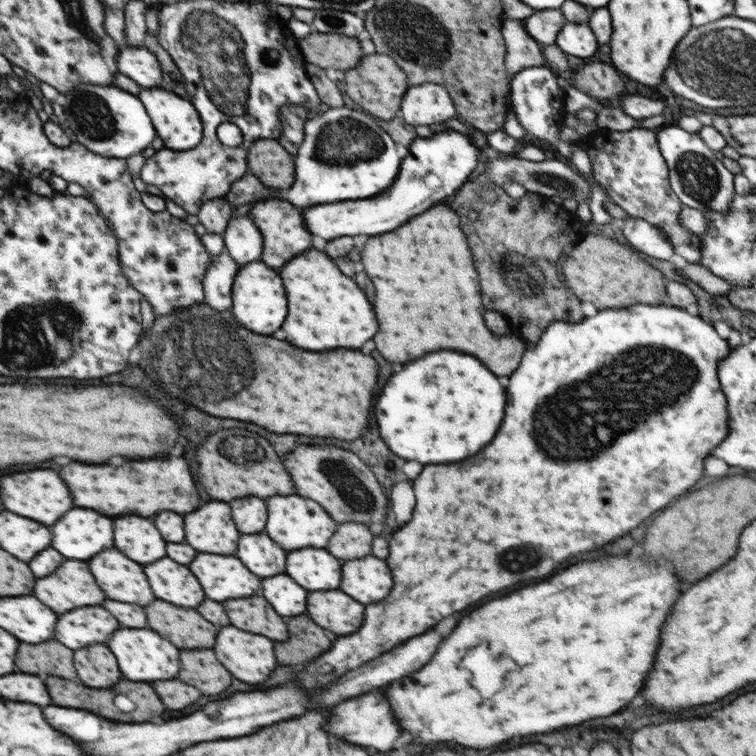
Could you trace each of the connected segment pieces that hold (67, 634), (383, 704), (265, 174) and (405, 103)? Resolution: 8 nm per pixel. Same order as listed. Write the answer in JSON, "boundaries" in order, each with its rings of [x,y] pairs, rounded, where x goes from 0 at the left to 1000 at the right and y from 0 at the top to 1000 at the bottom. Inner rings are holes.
{"boundaries":[[[[111,802],[79,815],[74,847],[85,849],[93,860],[103,860],[122,849],[140,849],[153,831],[156,823],[135,802]]],[[[497,910],[497,913],[489,913],[484,918],[476,918],[447,934],[442,934],[439,939],[439,950],[431,960],[434,968],[466,981],[466,984],[474,984],[474,987],[492,987],[497,992],[516,992],[521,987],[521,981],[532,974],[532,960],[511,923],[511,913],[505,910]]],[[[366,184],[335,188],[327,204],[329,230],[354,249],[384,249],[390,237],[388,206]]],[[[566,111],[540,115],[532,130],[532,156],[545,167],[571,167],[602,156],[603,138],[585,114]]]]}

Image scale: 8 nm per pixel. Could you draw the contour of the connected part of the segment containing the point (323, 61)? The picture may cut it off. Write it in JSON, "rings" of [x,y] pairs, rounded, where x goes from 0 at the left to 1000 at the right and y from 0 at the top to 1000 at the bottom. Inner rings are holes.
{"rings":[[[411,42],[410,48],[394,53],[394,62],[402,73],[403,82],[423,90],[458,90],[474,87],[479,71],[476,56],[452,45],[426,45]]]}

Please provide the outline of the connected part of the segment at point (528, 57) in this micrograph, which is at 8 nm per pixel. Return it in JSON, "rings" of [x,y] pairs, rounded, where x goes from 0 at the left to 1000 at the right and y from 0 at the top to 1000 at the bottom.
{"rings":[[[675,22],[667,24],[663,45],[669,60],[667,86],[675,103],[692,90],[722,86],[712,54],[696,44],[694,34],[688,28]]]}

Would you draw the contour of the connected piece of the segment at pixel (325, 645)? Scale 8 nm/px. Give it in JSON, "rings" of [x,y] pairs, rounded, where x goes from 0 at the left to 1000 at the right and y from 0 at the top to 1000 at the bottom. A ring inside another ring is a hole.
{"rings":[[[405,812],[384,817],[378,825],[384,833],[384,844],[378,849],[362,852],[365,870],[373,878],[407,876],[431,862],[439,852],[439,844],[431,839],[431,833],[418,828]]]}

